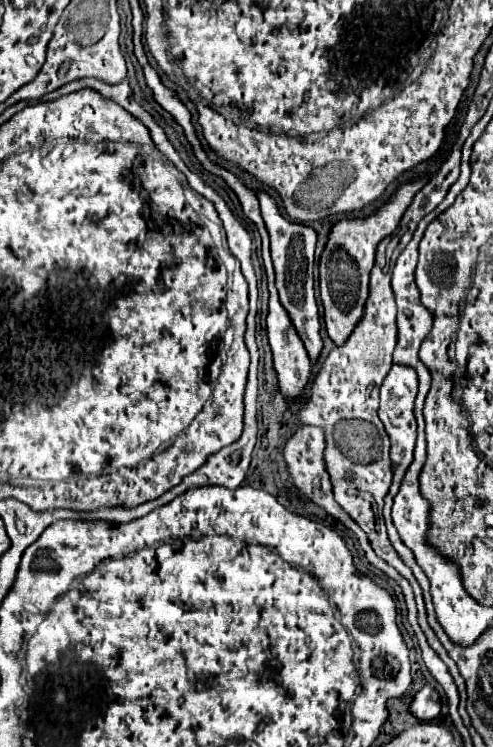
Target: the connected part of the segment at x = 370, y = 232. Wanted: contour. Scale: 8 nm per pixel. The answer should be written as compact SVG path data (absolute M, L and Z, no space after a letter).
M418 177L414 181L398 185L398 189L390 195L390 199L378 207L368 217L352 217L336 221L334 227L328 233L328 243L320 257L320 293L322 293L322 305L324 305L324 319L328 327L328 335L336 345L342 345L344 339L348 339L350 331L354 329L354 323L362 317L366 295L368 295L368 277L370 269L374 265L374 253L376 245L394 231L398 225L398 219L410 205L416 191L424 187L424 183L430 177Z

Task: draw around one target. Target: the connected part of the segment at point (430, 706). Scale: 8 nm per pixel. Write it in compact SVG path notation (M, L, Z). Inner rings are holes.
M428 685L422 687L414 695L414 699L410 703L410 713L420 721L434 719L440 713L440 697L438 697L438 693Z

